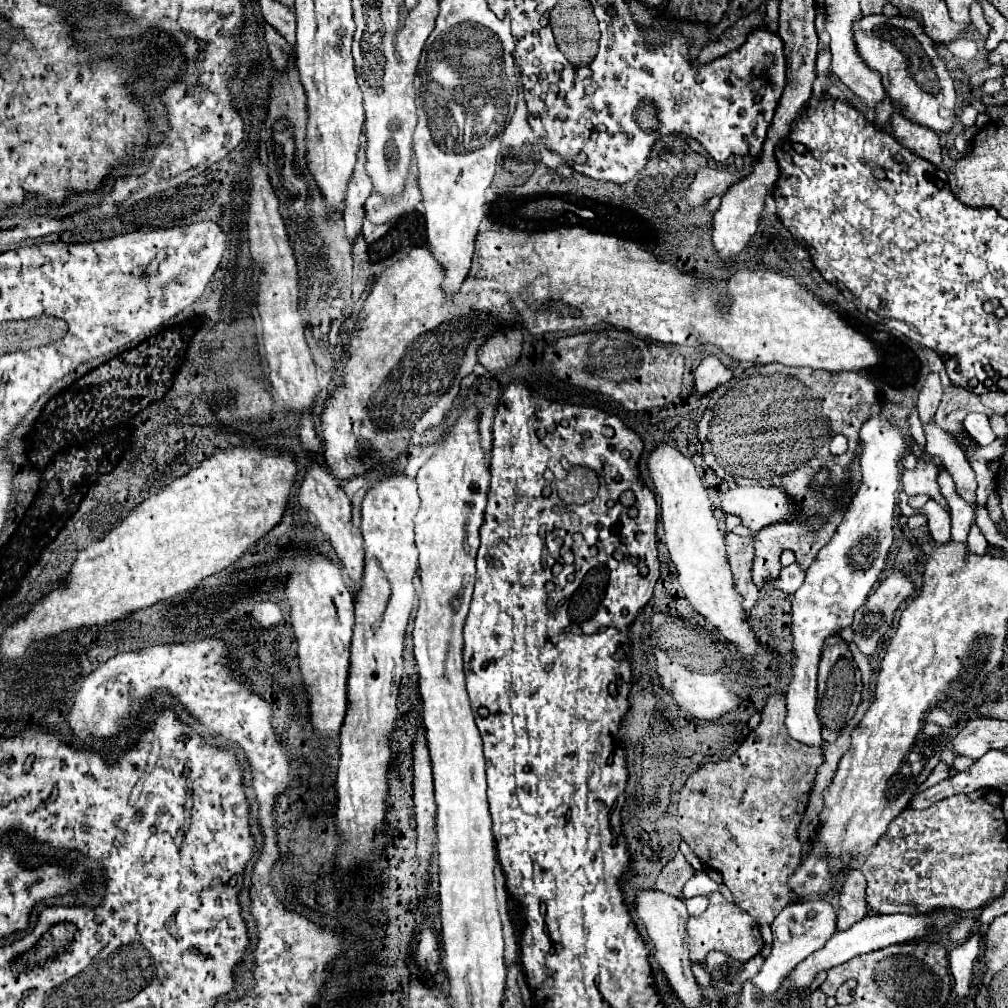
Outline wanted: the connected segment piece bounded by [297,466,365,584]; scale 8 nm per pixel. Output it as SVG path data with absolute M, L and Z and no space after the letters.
M313 466L311 470L307 470L305 480L301 482L297 498L299 498L299 506L305 508L307 512L311 512L317 518L321 532L327 536L327 540L335 548L335 552L337 552L343 568L347 570L349 578L353 582L361 584L361 578L363 578L363 572L365 572L363 538L361 538L361 530L357 526L353 526L353 522L351 522L351 500L347 498L347 494L339 486L339 482L331 476L329 470L323 470L321 466Z

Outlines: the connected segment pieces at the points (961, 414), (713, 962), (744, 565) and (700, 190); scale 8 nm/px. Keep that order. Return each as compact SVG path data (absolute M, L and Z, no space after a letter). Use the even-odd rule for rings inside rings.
M949 384L945 390L943 390L943 398L941 398L941 404L937 408L937 414L935 414L935 420L937 424L947 430L949 434L957 436L961 430L961 424L963 424L963 418L969 414L969 412L985 412L985 414L993 414L989 408L985 408L979 400L977 394L965 390L965 388L955 388L953 384Z
M711 952L703 964L703 968L711 974L715 990L721 994L721 998L731 996L731 994L741 994L743 984L753 978L761 970L763 958L755 956L749 962L737 962L723 952ZM719 974L719 976L717 976Z
M727 534L725 544L727 544L727 552L729 552L729 564L733 568L733 576L735 582L739 584L737 590L743 594L743 608L751 610L755 600L759 598L759 590L751 580L751 568L753 568L753 558L755 558L755 548L753 548L753 538L755 536L735 536L735 534Z
M703 168L697 172L691 188L687 190L687 202L691 206L703 204L705 200L729 190L729 186L739 178L743 178L743 172L731 172L725 168Z

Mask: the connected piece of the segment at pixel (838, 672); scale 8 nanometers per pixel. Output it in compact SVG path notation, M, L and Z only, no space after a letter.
M837 634L827 638L821 654L821 664L819 664L819 702L817 702L821 736L827 744L833 744L839 738L841 730L847 726L847 722L853 718L857 706L861 704L861 688L863 688L861 672L853 662L847 644Z

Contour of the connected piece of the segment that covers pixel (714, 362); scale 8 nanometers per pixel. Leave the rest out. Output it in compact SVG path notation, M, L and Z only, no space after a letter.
M705 356L695 372L695 390L699 394L705 394L729 382L731 378L733 378L733 370L723 366L715 356Z

